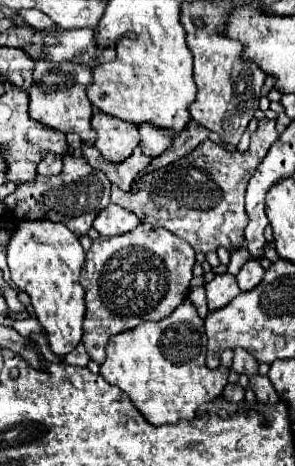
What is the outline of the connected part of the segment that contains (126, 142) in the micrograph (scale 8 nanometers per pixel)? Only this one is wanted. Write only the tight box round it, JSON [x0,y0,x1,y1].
[92,111,140,161]

